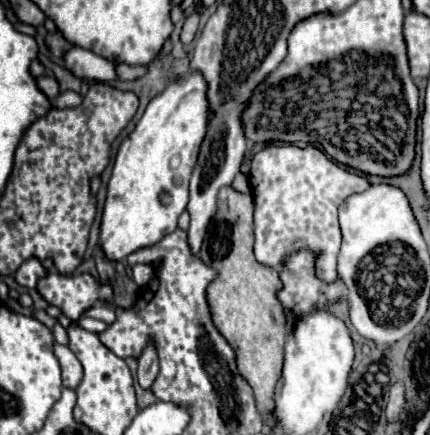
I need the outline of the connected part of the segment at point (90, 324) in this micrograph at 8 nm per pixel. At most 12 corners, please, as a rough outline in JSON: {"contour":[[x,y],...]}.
{"contour":[[90,317],[78,319],[76,325],[86,331],[100,333],[110,327],[108,323],[102,325],[98,319]]}

